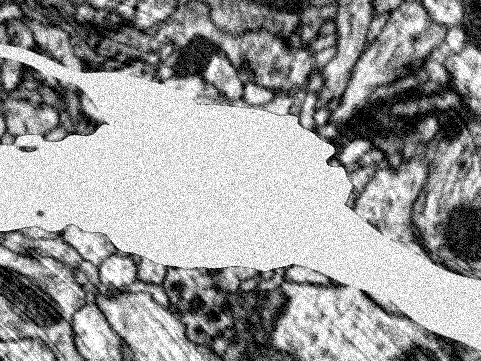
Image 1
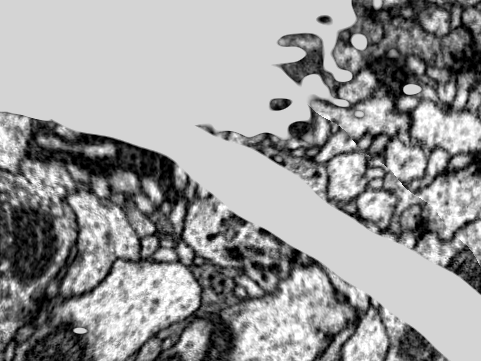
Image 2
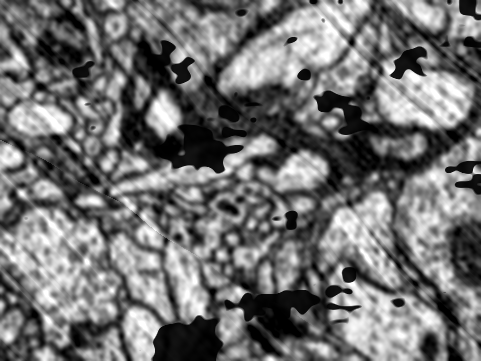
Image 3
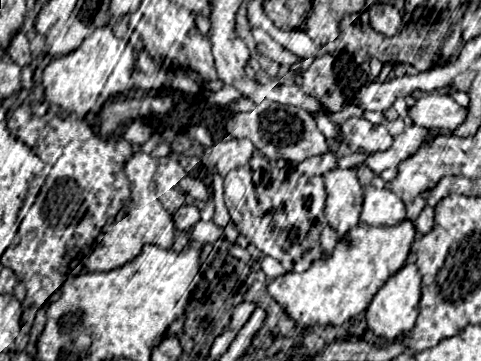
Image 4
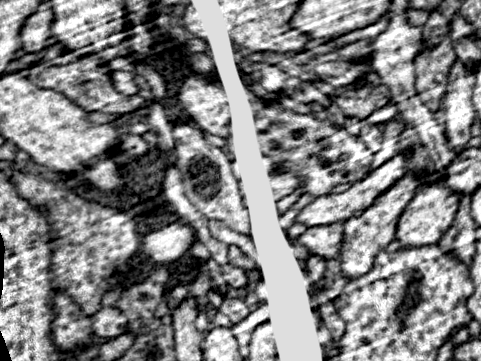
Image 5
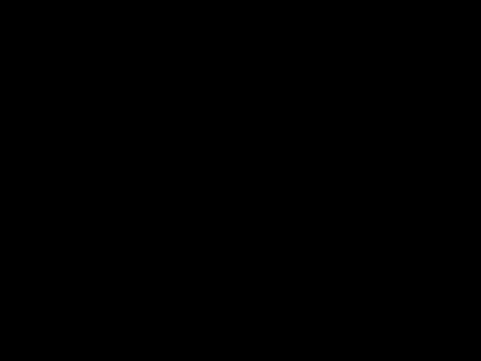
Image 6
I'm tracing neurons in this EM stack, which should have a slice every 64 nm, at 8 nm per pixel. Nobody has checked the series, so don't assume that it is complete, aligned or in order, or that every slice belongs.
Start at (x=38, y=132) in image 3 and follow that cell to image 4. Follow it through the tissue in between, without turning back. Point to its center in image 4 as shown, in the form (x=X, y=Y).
(x=438, y=112)

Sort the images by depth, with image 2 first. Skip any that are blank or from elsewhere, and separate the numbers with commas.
2, 1, 4, 5, 3

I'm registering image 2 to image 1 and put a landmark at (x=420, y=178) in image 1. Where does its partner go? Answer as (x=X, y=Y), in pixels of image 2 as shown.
(x=76, y=204)

